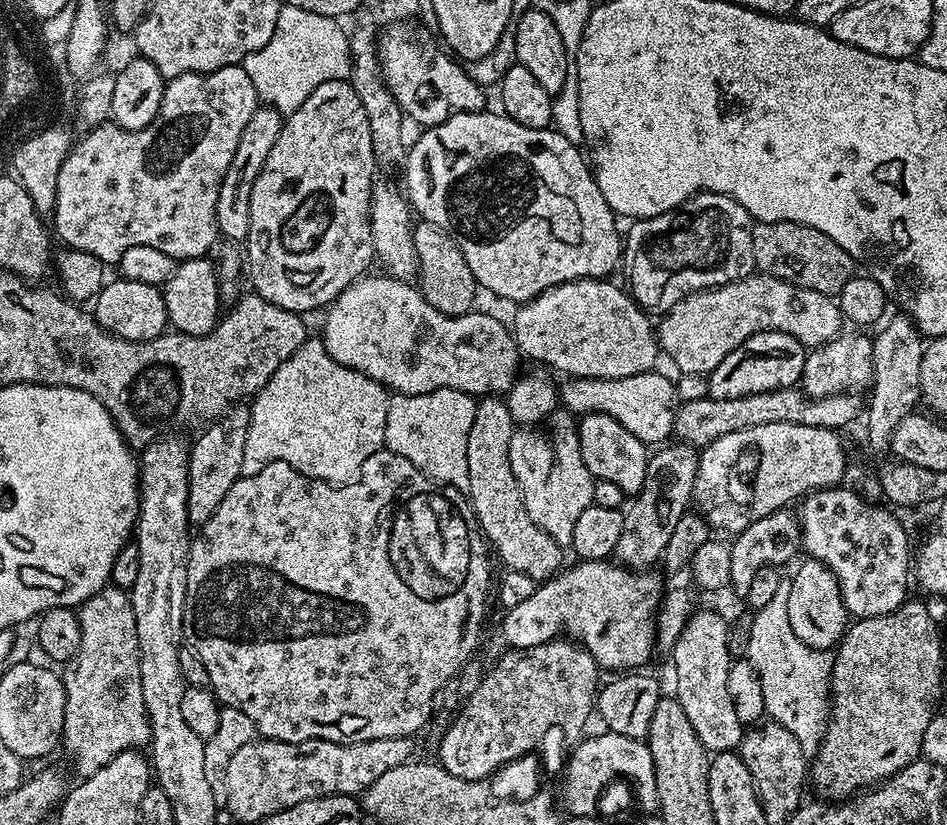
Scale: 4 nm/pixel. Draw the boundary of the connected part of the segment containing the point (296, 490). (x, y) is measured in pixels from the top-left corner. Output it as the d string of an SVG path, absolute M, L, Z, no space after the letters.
M381 450L381 451L379 451L379 452L375 452L375 453L374 453L374 454L370 454L370 458L366 458L366 462L365 462L365 463L364 463L364 465L363 465L363 466L362 466L362 470L361 470L361 471L360 471L360 475L359 475L359 476L357 476L357 477L356 477L356 479L355 479L355 480L353 480L353 481L351 481L351 482L349 482L349 483L347 483L347 484L342 484L342 485L339 485L339 486L337 486L337 485L334 485L334 484L328 484L328 483L327 483L327 482L326 482L326 481L324 481L324 480L315 480L315 479L314 479L314 478L310 478L310 477L309 477L309 476L307 476L307 475L306 475L306 474L302 474L302 473L301 473L301 472L299 472L299 471L298 471L298 470L294 470L294 466L290 466L290 465L289 465L289 464L287 464L287 463L286 463L286 462L270 462L270 466L262 466L262 470L258 470L258 474L250 474L250 475L249 475L249 476L241 476L241 477L240 477L240 479L238 479L238 480L236 480L236 481L235 481L235 482L234 482L234 486L230 486L230 491L229 491L229 492L227 492L227 494L226 494L226 498L222 498L222 506L218 506L218 510L214 510L214 514L213 514L213 515L212 515L212 517L210 517L210 519L209 519L209 520L207 520L207 521L206 521L206 523L205 523L205 524L201 524L201 525L199 525L199 528L198 528L198 531L197 531L197 532L200 532L200 533L198 533L198 534L197 534L197 536L196 536L196 533L195 533L195 536L194 536L194 539L193 539L193 540L192 540L192 541L191 541L191 544L190 544L190 547L189 547L189 550L188 550L188 573L187 573L187 574L186 574L186 606L185 606L185 607L184 607L184 638L185 638L185 641L186 641L186 644L187 644L187 647L189 647L189 648L191 648L191 649L192 649L192 651L194 651L194 652L196 652L196 653L197 653L197 654L198 654L198 658L202 658L202 666L206 666L206 674L207 674L207 675L208 675L208 683L207 683L207 687L209 687L209 688L211 688L211 689L212 689L212 692L213 692L213 693L214 693L214 695L216 695L216 698L217 698L217 700L219 700L219 701L220 701L220 703L221 703L221 705L223 705L223 707L226 707L226 708L237 708L237 709L238 709L238 710L242 710L242 714L246 714L246 715L248 715L248 717L249 717L249 718L250 718L250 719L252 719L252 720L253 720L253 722L254 722L254 726L255 726L255 727L256 727L256 731L257 731L257 733L259 733L259 735L260 735L260 736L261 736L261 737L264 737L264 738L267 738L267 739L269 739L269 740L281 740L281 741L282 741L282 742L290 742L290 743L291 743L291 744L297 744L297 743L298 743L298 742L306 742L306 741L307 741L307 740L329 740L329 741L330 741L330 742L338 742L338 743L339 743L339 744L353 744L353 743L354 743L354 742L366 742L366 741L367 741L367 740L377 740L377 739L378 739L378 738L395 738L395 736L406 736L406 737L409 737L409 738L412 738L412 737L415 737L415 735L414 735L414 734L415 734L415 732L420 732L420 731L422 731L422 730L423 730L423 728L424 728L424 727L426 727L426 726L427 726L427 724L428 724L428 719L430 719L430 718L431 718L431 716L432 716L432 707L434 707L434 706L435 706L435 704L436 704L436 695L438 695L438 694L439 694L439 692L440 692L440 691L442 691L442 690L443 690L443 688L444 688L444 687L446 687L446 686L447 686L447 684L448 684L448 683L450 683L450 682L451 682L451 680L452 680L452 679L454 679L454 678L455 678L455 676L456 676L456 671L458 671L458 670L459 670L459 668L460 668L460 667L462 667L462 666L463 666L463 664L464 664L464 663L466 663L466 662L467 662L467 660L468 660L468 655L470 655L470 654L471 654L471 652L472 652L472 651L474 651L474 650L475 650L475 648L476 648L476 643L478 643L478 642L479 642L479 640L480 640L480 627L482 627L482 626L483 626L483 624L484 624L484 607L486 607L486 606L487 606L487 604L488 604L488 600L489 600L489 604L490 604L490 584L489 584L489 588L488 588L488 579L490 579L490 578L491 578L491 576L492 576L492 572L491 572L491 570L490 570L490 569L488 569L488 552L489 552L489 556L490 556L490 548L489 548L489 545L488 545L488 544L487 544L487 543L486 543L486 541L485 541L485 539L484 539L484 537L483 537L483 535L481 535L481 533L480 533L480 532L479 532L479 531L476 531L476 530L474 530L474 524L473 524L473 520L474 520L474 517L473 517L473 514L472 514L472 506L471 506L471 504L469 504L469 502L468 502L468 497L467 497L467 495L465 495L465 493L463 493L463 492L460 492L460 491L458 491L458 489L457 489L457 488L448 488L448 489L447 489L447 490L445 490L445 489L444 489L444 488L443 488L443 487L441 487L441 485L439 485L439 484L437 484L437 483L436 483L436 481L435 481L435 480L431 480L431 479L430 479L430 477L428 477L428 476L427 476L427 475L426 475L426 474L422 474L422 473L421 473L421 472L419 472L419 470L417 470L417 469L416 469L416 467L414 467L414 465L412 465L412 464L411 464L411 463L410 463L410 462L406 462L406 458L402 458L402 457L401 457L401 456L399 456L399 455L398 455L398 454L394 454L394 453L393 453L393 452L389 452L389 451L387 451L387 450Z

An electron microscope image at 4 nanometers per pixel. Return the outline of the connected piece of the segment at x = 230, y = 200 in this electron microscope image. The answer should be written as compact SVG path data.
M271 106L257 107L256 112L250 118L250 122L246 122L246 130L242 130L242 138L238 142L238 146L234 150L234 158L230 158L230 170L226 170L226 178L222 178L222 186L218 190L218 202L216 203L216 231L221 237L224 236L228 239L228 242L236 242L232 240L240 240L240 242L247 241L248 231L250 230L250 190L254 190L254 178L258 178L258 174L262 170L262 166L266 166L266 158L270 155L270 149L274 147L274 142L278 142L278 134L282 130L285 117L280 115L280 111Z

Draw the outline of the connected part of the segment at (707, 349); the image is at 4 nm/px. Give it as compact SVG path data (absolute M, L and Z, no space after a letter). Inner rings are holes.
M753 274L720 288L707 288L705 292L692 292L659 320L660 351L680 367L681 373L714 371L730 350L759 332L785 332L798 338L808 350L830 342L842 332L840 305L833 297L763 274Z

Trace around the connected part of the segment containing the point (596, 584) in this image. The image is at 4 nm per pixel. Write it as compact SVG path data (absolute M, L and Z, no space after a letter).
M611 559L607 560L580 560L576 562L573 568L565 567L563 570L556 573L555 576L551 576L550 579L543 581L534 590L534 594L530 594L530 598L526 598L519 606L507 609L503 613L504 621L500 624L500 640L505 645L503 646L508 650L515 650L517 648L529 648L530 646L538 646L539 644L545 644L551 640L557 638L567 638L580 645L581 648L585 648L590 654L590 658L594 658L597 668L601 670L607 670L607 668L613 668L613 673L620 674L625 670L640 670L645 666L644 663L652 656L652 648L657 647L656 643L656 613L660 607L660 601L662 599L662 591L660 592L660 580L655 576L655 571L652 570L633 570L631 568L625 568L619 563L613 562Z

